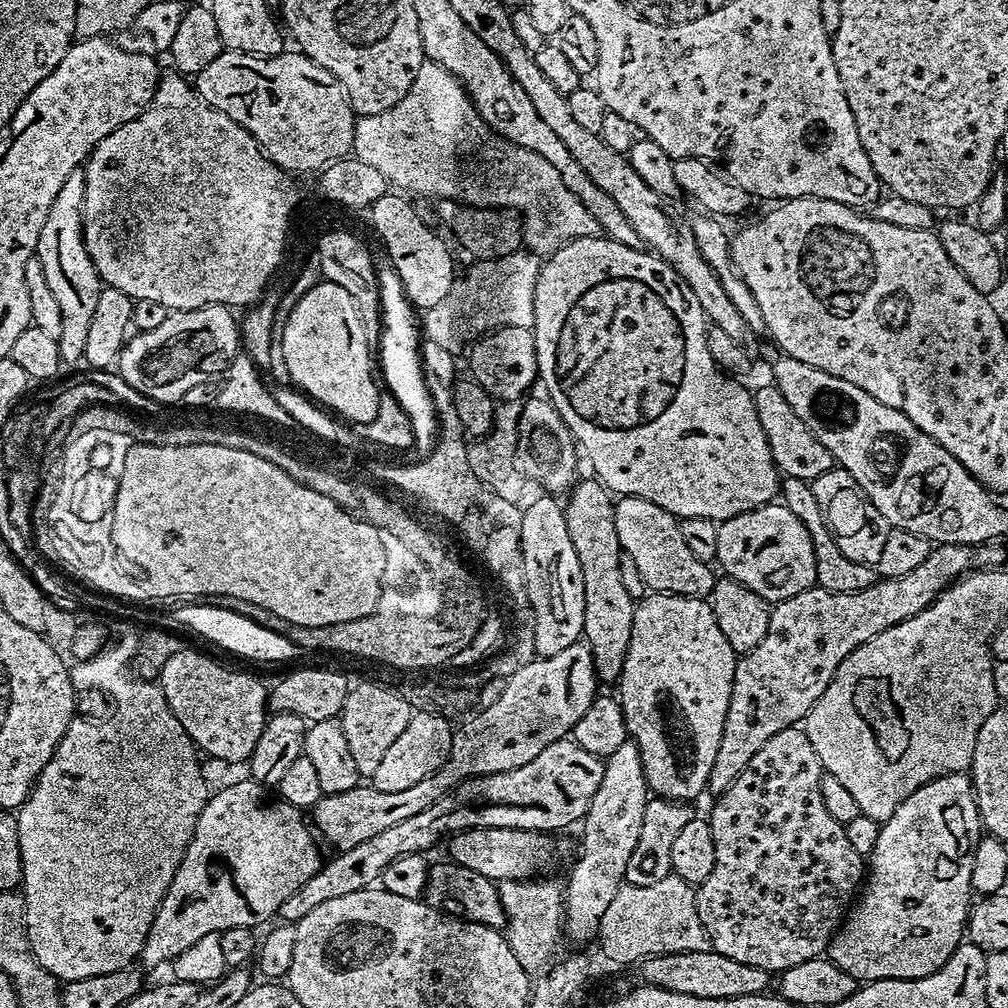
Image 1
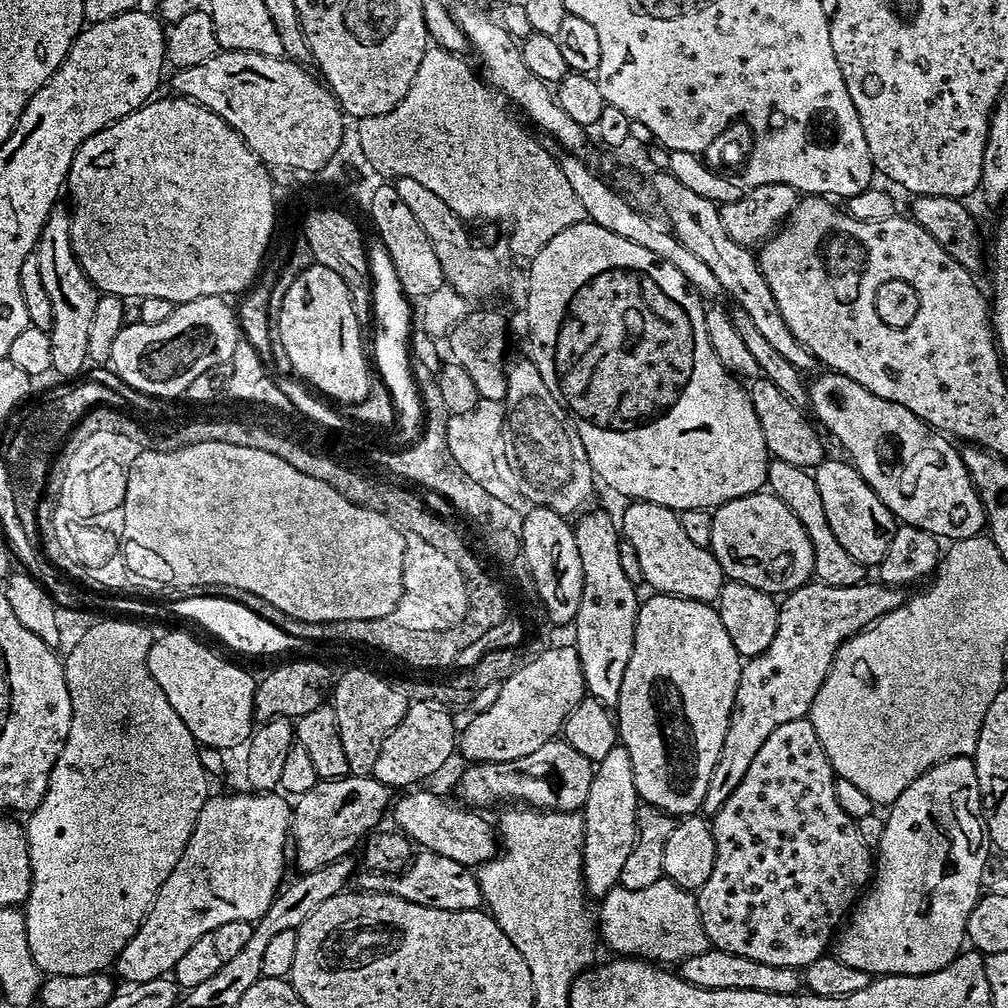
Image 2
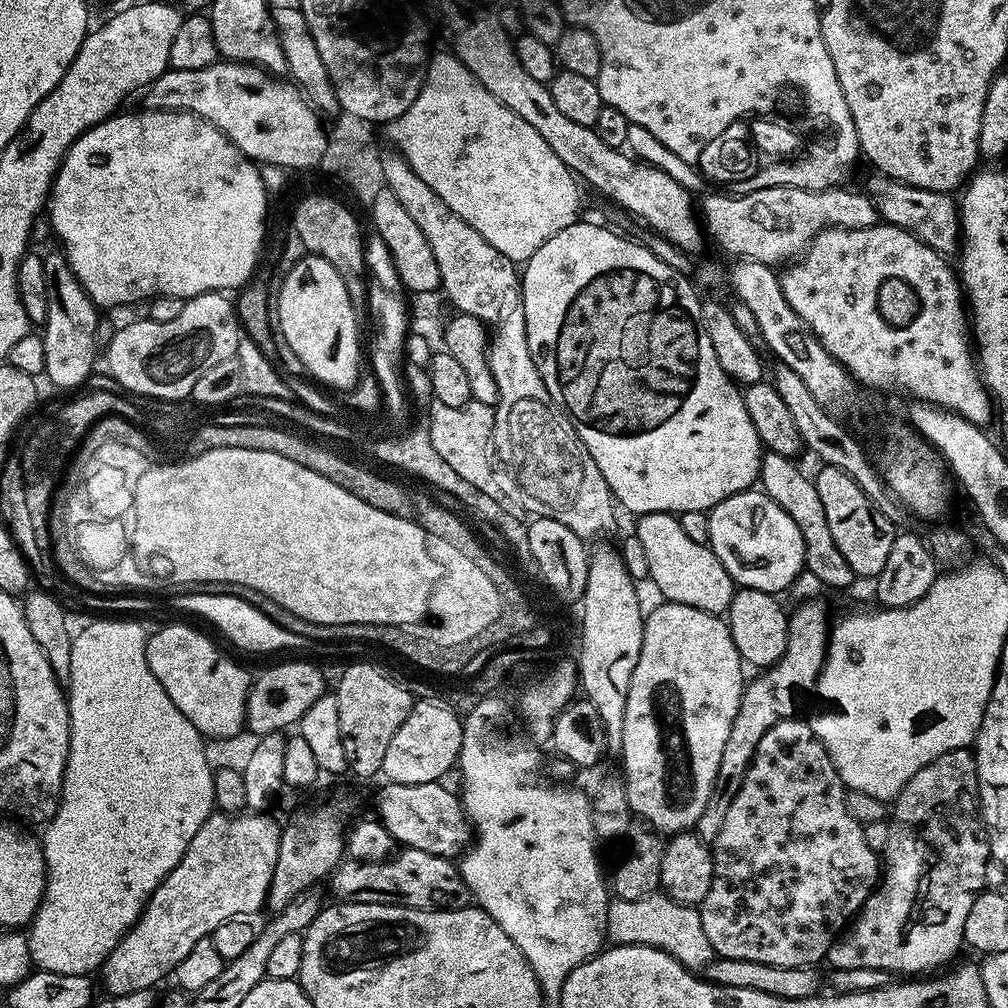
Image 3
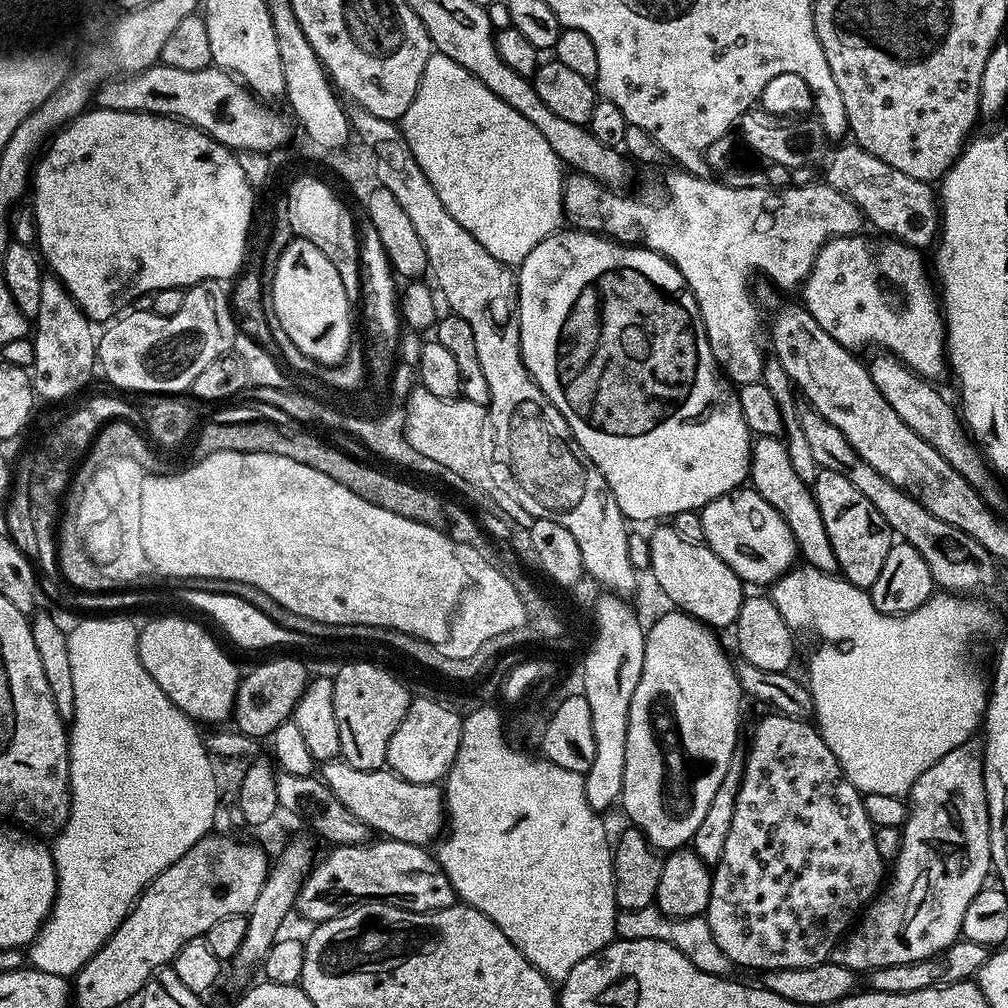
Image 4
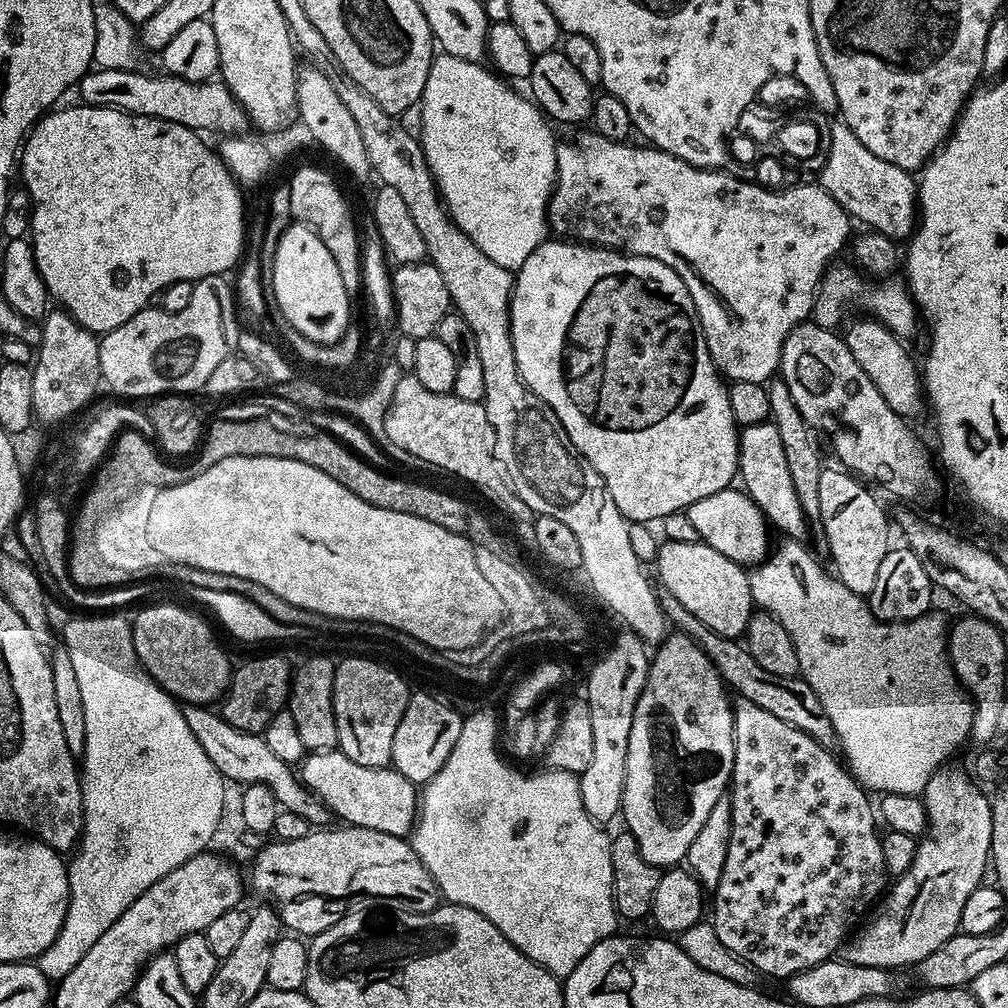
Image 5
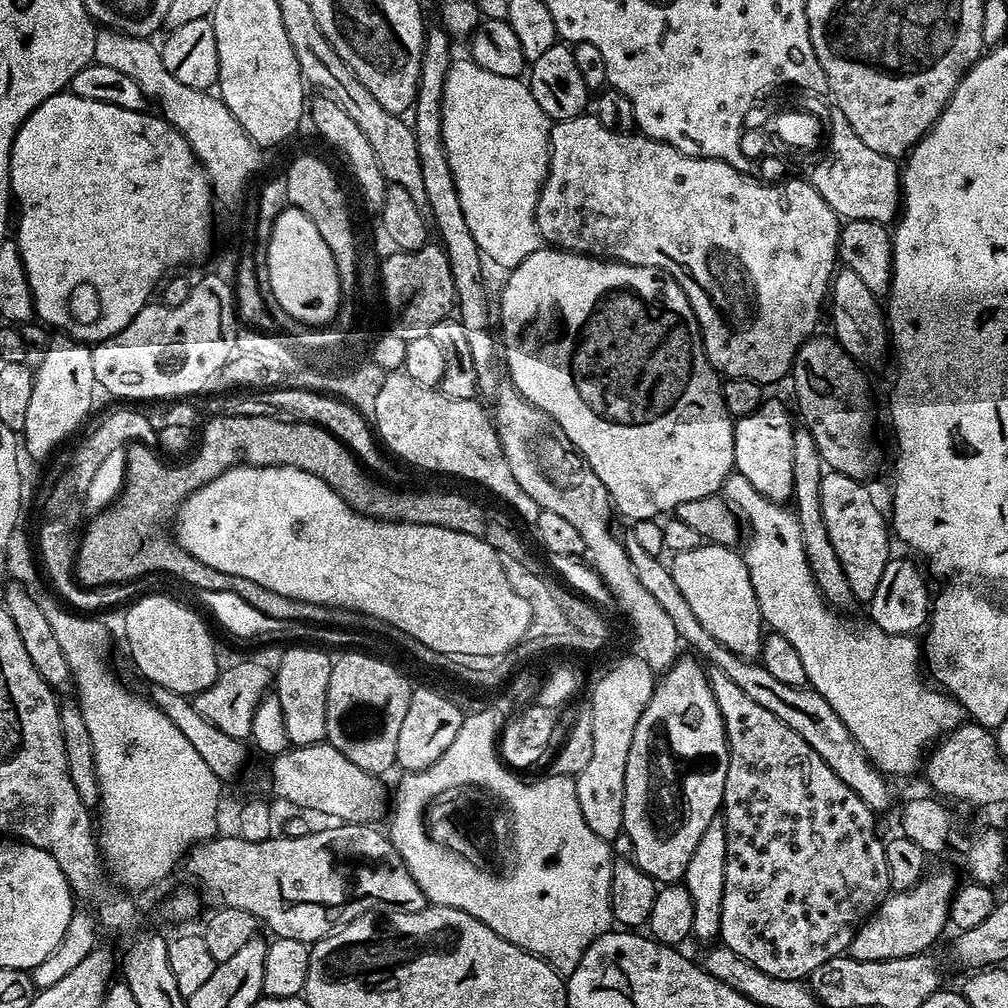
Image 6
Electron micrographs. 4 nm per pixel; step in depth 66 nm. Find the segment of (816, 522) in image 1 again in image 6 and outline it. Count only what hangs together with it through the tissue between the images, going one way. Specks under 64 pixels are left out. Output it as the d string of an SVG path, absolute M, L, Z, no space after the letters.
M765 399L754 414L739 417L732 425L734 434L734 468L746 478L758 494L770 498L775 504L787 505L794 490L794 423L788 408L780 400Z

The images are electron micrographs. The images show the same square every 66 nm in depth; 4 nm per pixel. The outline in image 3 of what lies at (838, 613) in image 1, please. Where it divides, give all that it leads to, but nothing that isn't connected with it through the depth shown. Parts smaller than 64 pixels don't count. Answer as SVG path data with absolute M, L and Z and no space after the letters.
M808 598L805 604L800 604L788 618L788 641L780 659L771 668L765 668L756 677L749 679L744 686L744 693L738 706L738 714L734 714L734 726L722 750L718 776L715 778L714 790L710 794L710 802L706 802L706 810L702 810L702 818L698 818L695 833L705 842L714 842L718 832L726 823L726 814L730 811L730 802L734 802L734 795L742 788L746 770L753 760L758 743L762 740L766 730L778 722L795 717L796 700L804 696L804 692L811 693L816 686L816 679L824 668L824 657L828 654L830 639L830 620L828 612L816 601Z

